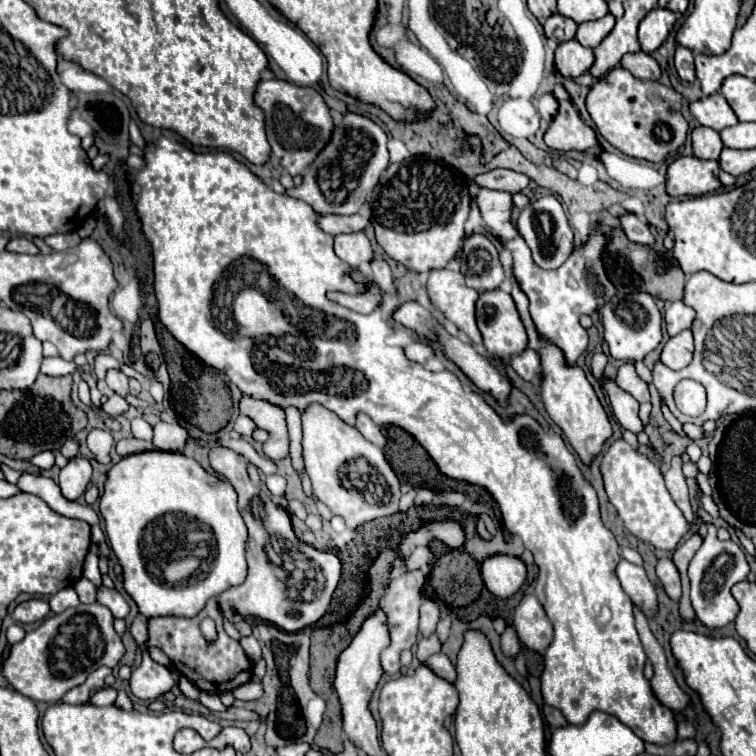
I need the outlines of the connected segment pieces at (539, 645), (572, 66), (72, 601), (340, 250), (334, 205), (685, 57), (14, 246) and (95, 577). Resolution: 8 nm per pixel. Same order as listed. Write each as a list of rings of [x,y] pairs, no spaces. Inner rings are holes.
[[[528,594],[520,600],[516,612],[514,612],[514,628],[518,632],[518,638],[536,652],[544,652],[548,644],[552,642],[552,624],[538,602],[536,596]]]
[[[568,40],[556,48],[556,68],[564,78],[578,78],[594,64],[594,52],[582,46],[578,40]]]
[[[72,586],[62,588],[60,592],[56,592],[56,594],[50,598],[50,608],[52,608],[54,614],[60,614],[60,612],[64,612],[66,608],[78,606],[78,604],[80,604],[80,600],[78,600],[78,594],[74,592]]]
[[[362,232],[336,236],[334,250],[336,250],[338,258],[348,262],[352,268],[358,268],[366,262],[372,262],[372,258],[374,258],[374,250],[370,246],[370,240]]]
[[[352,112],[344,114],[342,120],[338,120],[334,126],[334,134],[328,146],[306,170],[302,186],[288,190],[288,194],[304,200],[318,214],[342,214],[342,216],[356,214],[360,206],[366,202],[366,196],[378,184],[380,174],[388,166],[386,140],[388,140],[386,132],[372,120]]]
[[[678,46],[676,56],[674,56],[674,64],[676,64],[676,70],[678,70],[678,74],[680,74],[682,80],[688,80],[688,82],[694,82],[694,80],[696,80],[694,52],[692,52],[690,48]]]
[[[12,238],[12,240],[8,242],[6,250],[18,252],[18,254],[38,254],[38,248],[32,244],[30,238]]]
[[[90,552],[86,556],[86,564],[84,564],[84,576],[88,580],[92,580],[96,586],[102,586],[102,574],[98,570],[98,556],[94,552]]]

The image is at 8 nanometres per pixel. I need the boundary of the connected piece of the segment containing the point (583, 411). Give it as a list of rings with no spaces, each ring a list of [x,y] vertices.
[[[510,276],[510,282],[512,282],[512,298],[516,302],[516,308],[520,312],[520,318],[522,318],[522,324],[528,332],[528,340],[530,340],[530,348],[540,356],[542,360],[542,370],[544,370],[544,382],[542,382],[542,400],[544,400],[544,406],[546,406],[546,412],[550,414],[550,418],[562,428],[564,436],[568,438],[568,442],[572,444],[572,448],[578,452],[578,456],[582,458],[582,462],[590,462],[604,446],[604,442],[612,436],[612,426],[608,422],[608,416],[592,388],[592,384],[588,382],[586,374],[582,368],[578,366],[570,366],[566,364],[566,358],[562,354],[562,350],[552,344],[552,342],[546,342],[544,338],[540,338],[540,334],[536,332],[536,326],[530,318],[530,312],[528,312],[528,298],[526,294],[520,290],[520,284],[518,280]]]

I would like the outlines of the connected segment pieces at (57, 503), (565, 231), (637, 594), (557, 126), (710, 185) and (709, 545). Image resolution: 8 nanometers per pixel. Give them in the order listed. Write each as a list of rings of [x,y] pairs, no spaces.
[[[22,474],[22,478],[18,480],[18,486],[22,492],[34,494],[38,498],[42,498],[54,512],[66,516],[66,518],[76,518],[76,520],[84,520],[90,526],[98,524],[98,514],[88,506],[88,504],[78,504],[78,502],[70,502],[62,496],[60,488],[56,482],[52,482],[50,478],[42,478],[42,476],[32,476],[32,474]]]
[[[544,196],[544,198],[530,202],[518,218],[518,230],[520,230],[522,238],[526,240],[528,248],[532,250],[534,262],[540,268],[558,268],[570,256],[570,252],[574,248],[572,228],[562,210],[562,204],[554,196]]]
[[[622,560],[618,564],[616,574],[618,574],[618,580],[620,580],[624,592],[634,602],[634,606],[646,618],[654,618],[658,614],[658,596],[656,596],[656,590],[652,586],[652,582],[648,580],[644,568],[636,566],[636,564],[630,564],[628,560]]]
[[[560,100],[558,104],[558,112],[544,134],[544,142],[554,150],[584,152],[590,146],[596,146],[598,140],[594,130],[580,120],[580,114],[574,104],[570,100]]]
[[[680,156],[668,166],[666,192],[674,198],[716,192],[722,186],[718,180],[718,172],[720,172],[720,166],[716,160]]]
[[[708,524],[708,534],[704,538],[704,544],[700,546],[700,550],[696,552],[696,556],[690,562],[688,568],[688,576],[692,582],[692,606],[696,610],[696,616],[700,618],[702,624],[706,626],[726,626],[728,622],[732,622],[738,614],[738,602],[734,600],[734,596],[730,594],[730,588],[736,582],[742,582],[748,578],[750,566],[746,562],[744,550],[734,542],[734,540],[718,540],[716,536],[716,526]]]

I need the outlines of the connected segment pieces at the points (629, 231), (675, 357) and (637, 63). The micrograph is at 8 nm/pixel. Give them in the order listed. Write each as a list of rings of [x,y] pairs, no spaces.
[[[624,214],[624,216],[620,218],[620,224],[622,224],[626,236],[628,236],[632,242],[648,244],[648,246],[654,244],[654,234],[650,232],[650,226],[648,226],[644,220],[640,220],[638,216],[634,216],[634,214]]]
[[[684,330],[666,342],[660,360],[672,370],[682,370],[692,362],[692,354],[694,354],[692,332]]]
[[[646,52],[626,54],[620,64],[626,70],[630,70],[636,78],[640,78],[640,80],[658,80],[660,78],[660,66],[658,66],[658,62],[650,54],[646,54]]]

